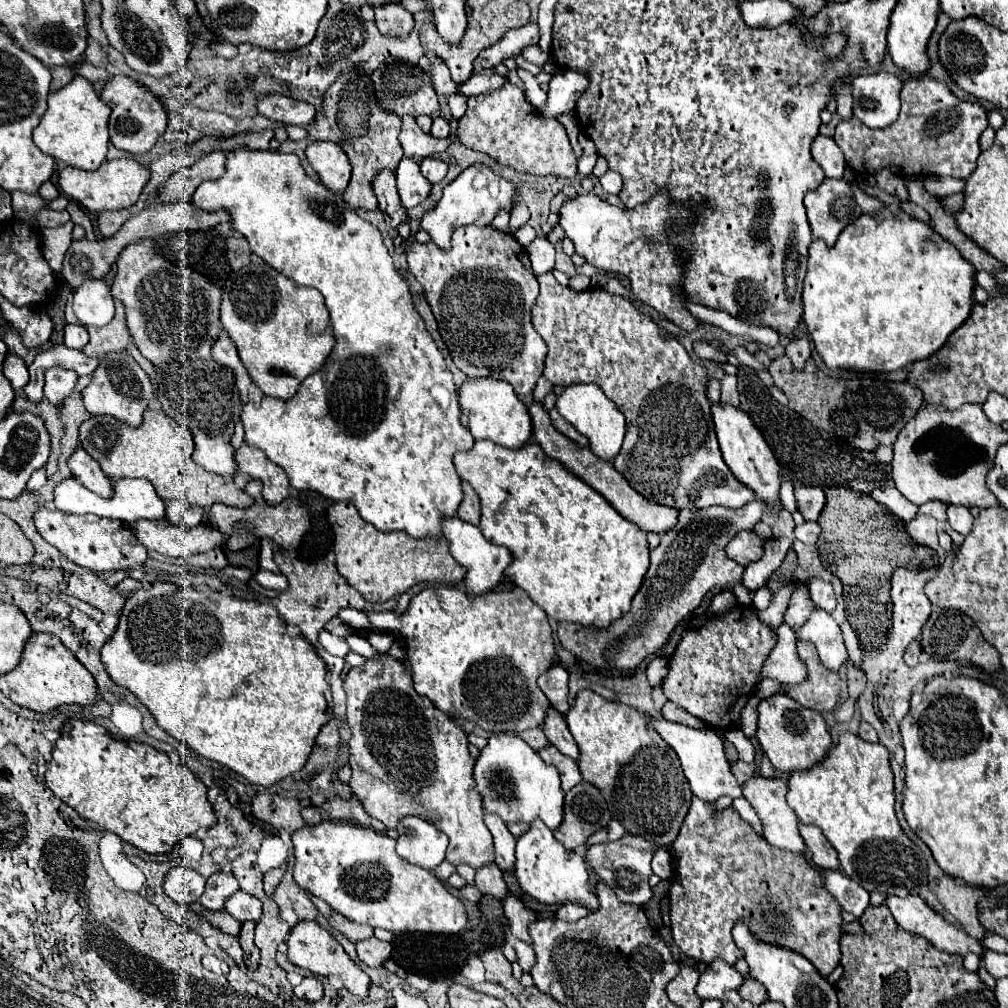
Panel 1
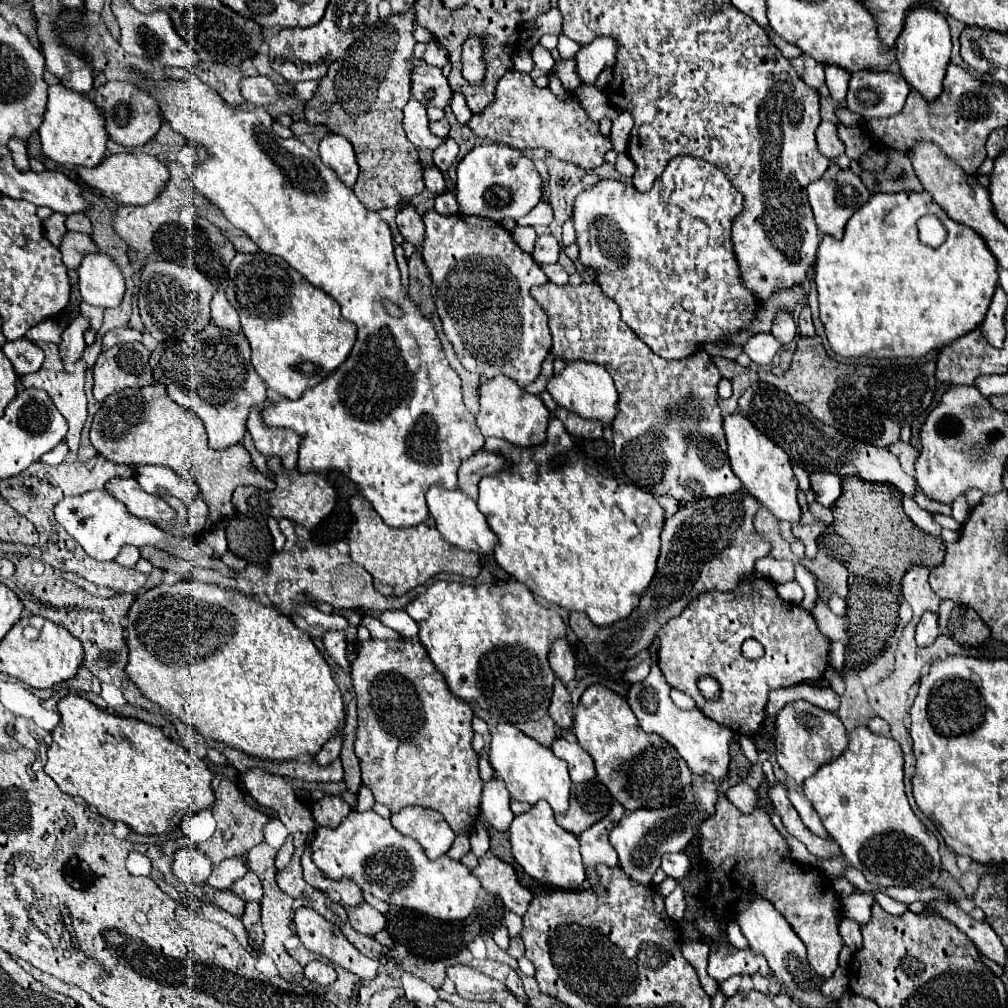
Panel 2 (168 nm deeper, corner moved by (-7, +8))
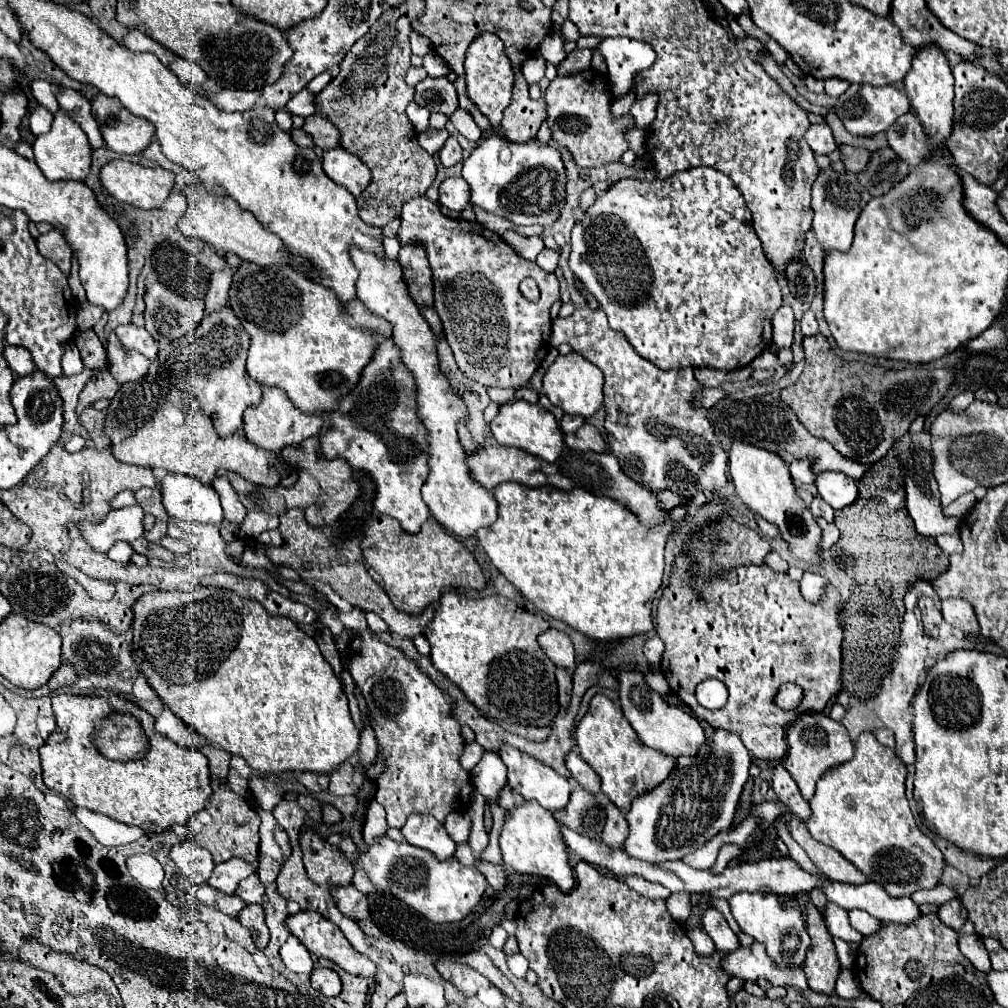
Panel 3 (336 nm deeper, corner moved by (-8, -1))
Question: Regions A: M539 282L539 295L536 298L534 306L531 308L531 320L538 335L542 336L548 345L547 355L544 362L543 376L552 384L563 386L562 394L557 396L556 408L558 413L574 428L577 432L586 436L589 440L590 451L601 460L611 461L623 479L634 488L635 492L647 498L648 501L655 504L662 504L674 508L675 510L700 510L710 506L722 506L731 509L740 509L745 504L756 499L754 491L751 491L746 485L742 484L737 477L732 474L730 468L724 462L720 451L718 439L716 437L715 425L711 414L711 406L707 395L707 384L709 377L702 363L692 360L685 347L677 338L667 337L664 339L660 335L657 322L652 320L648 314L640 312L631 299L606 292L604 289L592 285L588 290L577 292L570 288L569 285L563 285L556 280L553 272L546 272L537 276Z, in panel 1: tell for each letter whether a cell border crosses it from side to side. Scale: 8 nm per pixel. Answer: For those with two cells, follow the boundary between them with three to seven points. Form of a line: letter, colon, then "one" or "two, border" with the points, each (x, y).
A: two, border (563, 388), (574, 383), (594, 383), (624, 417), (623, 442), (612, 461)

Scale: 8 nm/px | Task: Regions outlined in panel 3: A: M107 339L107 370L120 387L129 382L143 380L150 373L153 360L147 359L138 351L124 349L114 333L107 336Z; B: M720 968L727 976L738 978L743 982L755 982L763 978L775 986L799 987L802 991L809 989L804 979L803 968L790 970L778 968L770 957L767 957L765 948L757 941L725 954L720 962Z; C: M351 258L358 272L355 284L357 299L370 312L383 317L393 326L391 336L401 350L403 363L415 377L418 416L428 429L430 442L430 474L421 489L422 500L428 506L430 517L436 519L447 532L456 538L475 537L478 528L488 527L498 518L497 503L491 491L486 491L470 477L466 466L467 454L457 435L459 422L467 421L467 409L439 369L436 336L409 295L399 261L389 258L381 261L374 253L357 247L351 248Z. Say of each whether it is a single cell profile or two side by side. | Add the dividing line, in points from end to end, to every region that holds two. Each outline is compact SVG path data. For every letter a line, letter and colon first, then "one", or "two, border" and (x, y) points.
A: one
B: one
C: one

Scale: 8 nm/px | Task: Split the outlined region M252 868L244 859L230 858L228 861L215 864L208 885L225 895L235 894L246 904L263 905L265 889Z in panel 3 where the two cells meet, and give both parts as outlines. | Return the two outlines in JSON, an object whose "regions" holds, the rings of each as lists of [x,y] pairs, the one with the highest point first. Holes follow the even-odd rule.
{"regions":[[[[230,858],[228,861],[215,864],[214,872],[208,879],[208,885],[225,895],[233,895],[240,881],[255,872],[252,868],[244,859]]],[[[255,872],[240,881],[235,895],[240,897],[246,904],[263,905],[265,903],[265,889]]]]}

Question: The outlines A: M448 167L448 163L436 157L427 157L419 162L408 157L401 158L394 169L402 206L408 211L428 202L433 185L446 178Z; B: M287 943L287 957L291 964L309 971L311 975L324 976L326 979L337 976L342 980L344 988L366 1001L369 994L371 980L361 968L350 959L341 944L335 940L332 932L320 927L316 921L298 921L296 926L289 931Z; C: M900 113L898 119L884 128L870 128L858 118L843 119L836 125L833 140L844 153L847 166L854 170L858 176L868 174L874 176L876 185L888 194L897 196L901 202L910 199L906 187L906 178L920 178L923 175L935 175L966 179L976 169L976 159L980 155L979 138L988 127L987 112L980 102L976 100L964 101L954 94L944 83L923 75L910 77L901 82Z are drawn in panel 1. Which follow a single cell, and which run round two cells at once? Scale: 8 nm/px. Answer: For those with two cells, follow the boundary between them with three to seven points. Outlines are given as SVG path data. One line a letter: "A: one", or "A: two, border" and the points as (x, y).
A: two, border (418, 162), (421, 173), (432, 185)
B: one
C: two, border (875, 176), (875, 173), (880, 168), (885, 167), (890, 168), (905, 178)

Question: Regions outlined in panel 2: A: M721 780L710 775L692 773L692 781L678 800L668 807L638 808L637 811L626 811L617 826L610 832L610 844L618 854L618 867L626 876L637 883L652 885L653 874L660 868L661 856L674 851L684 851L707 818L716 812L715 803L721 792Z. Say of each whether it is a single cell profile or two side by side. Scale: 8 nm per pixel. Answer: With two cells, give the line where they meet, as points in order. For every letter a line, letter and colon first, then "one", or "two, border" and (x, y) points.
A: one

